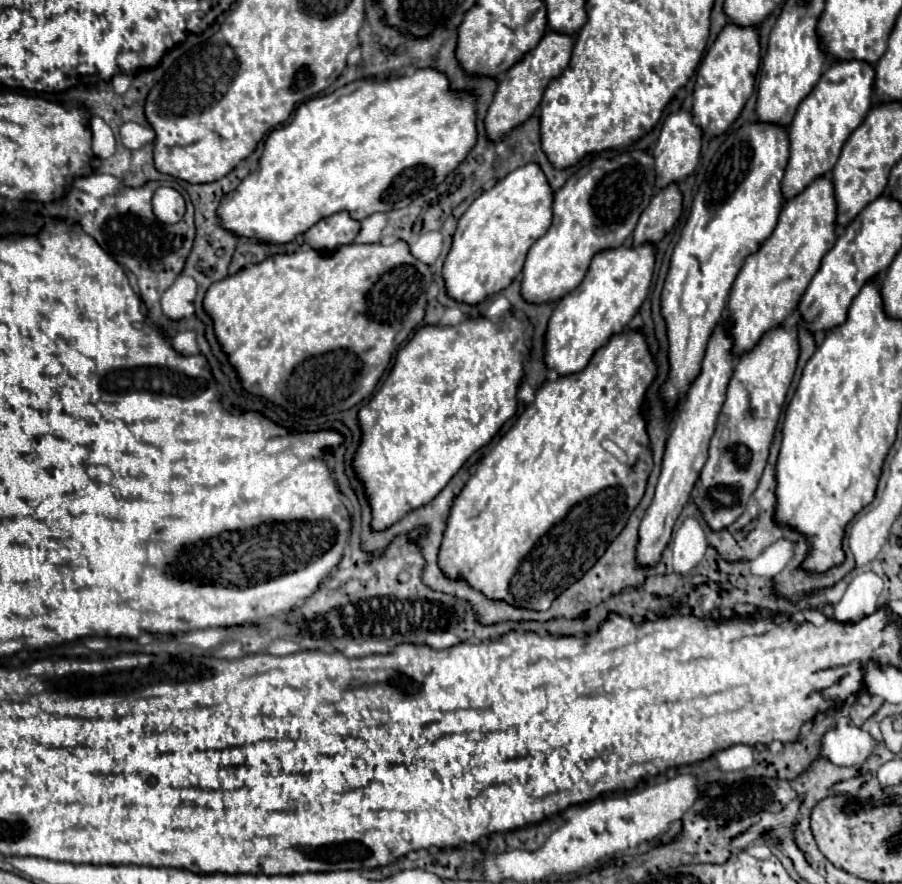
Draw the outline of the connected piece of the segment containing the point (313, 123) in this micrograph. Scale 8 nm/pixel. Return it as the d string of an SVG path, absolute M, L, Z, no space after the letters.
M434 68L392 80L356 80L332 94L302 102L288 124L268 134L258 168L220 200L216 210L220 224L236 236L264 244L288 244L320 218L340 210L350 212L354 220L364 220L376 212L404 208L414 200L414 192L424 194L436 188L476 144L474 104L472 94L448 90L448 78Z

